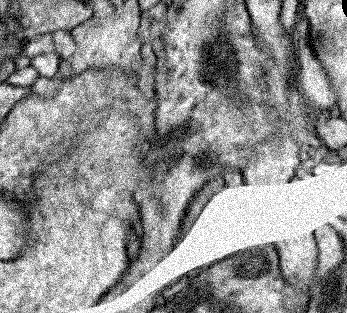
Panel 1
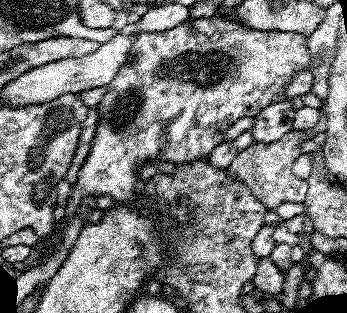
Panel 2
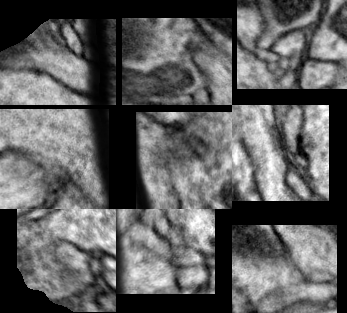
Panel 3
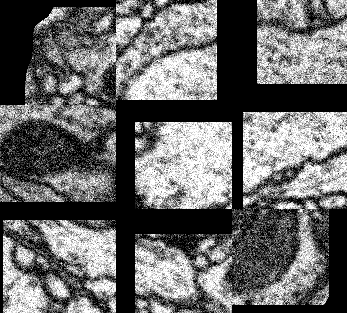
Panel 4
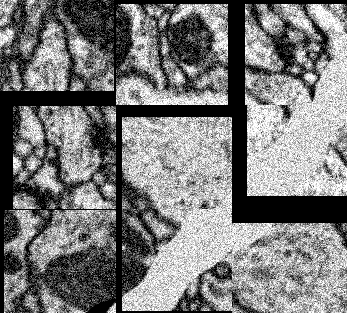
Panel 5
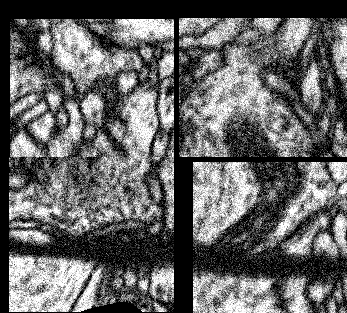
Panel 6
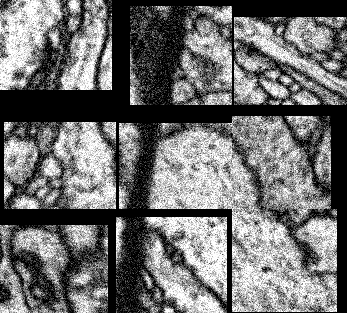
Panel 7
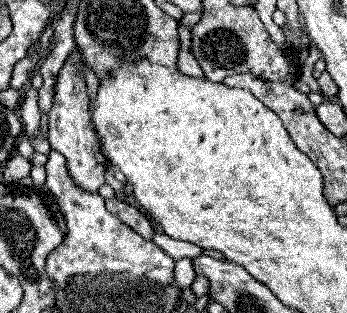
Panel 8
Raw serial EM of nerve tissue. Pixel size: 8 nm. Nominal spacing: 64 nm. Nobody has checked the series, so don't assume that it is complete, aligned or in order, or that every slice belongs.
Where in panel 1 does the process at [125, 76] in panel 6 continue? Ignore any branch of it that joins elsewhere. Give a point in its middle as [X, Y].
[101, 8]

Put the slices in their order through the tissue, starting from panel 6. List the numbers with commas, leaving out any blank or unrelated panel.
6, 2, 1, 3, 7, 4, 5, 8

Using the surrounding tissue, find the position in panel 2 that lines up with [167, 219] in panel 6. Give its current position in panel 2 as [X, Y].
[152, 163]

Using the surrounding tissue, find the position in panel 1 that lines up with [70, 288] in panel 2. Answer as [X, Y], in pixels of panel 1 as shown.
[78, 291]

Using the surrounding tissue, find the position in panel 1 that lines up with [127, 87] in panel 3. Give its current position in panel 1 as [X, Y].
[204, 274]

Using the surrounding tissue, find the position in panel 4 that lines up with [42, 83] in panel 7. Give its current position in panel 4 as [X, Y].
[62, 281]

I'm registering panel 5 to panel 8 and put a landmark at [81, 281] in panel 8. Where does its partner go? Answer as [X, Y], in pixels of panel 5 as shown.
[61, 262]

